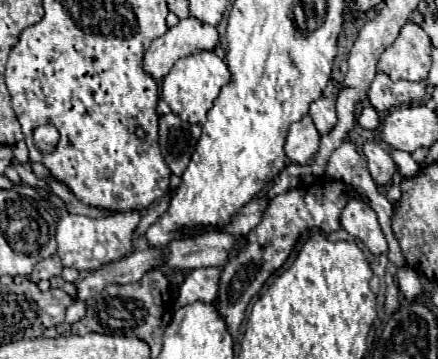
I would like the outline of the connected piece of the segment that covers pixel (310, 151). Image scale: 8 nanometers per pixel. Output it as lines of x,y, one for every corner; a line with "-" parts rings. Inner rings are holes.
305,115
301,121
297,121
289,127
289,135
285,141
285,153
293,163
309,165
309,163
313,163
313,159
317,155
319,139
321,139
321,135
317,133
311,117

